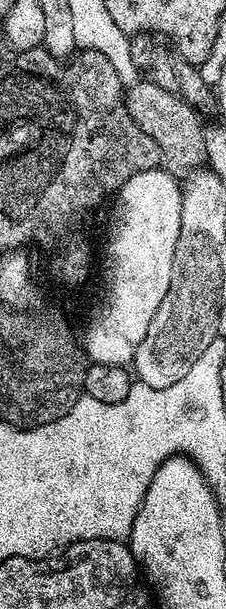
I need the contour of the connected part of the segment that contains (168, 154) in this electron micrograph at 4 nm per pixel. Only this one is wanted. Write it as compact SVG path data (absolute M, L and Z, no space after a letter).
M140 80L125 91L127 112L159 146L160 165L178 180L184 180L206 165L205 126L202 115L188 106L180 94L165 91L151 80Z

